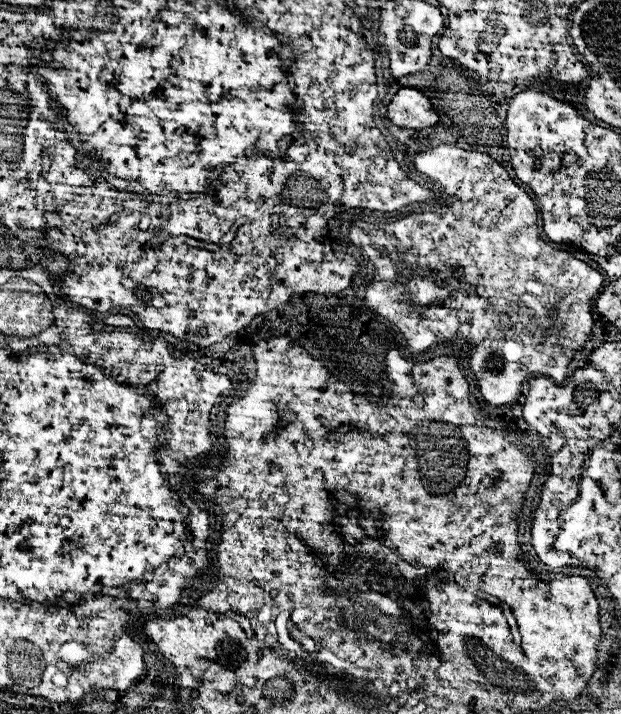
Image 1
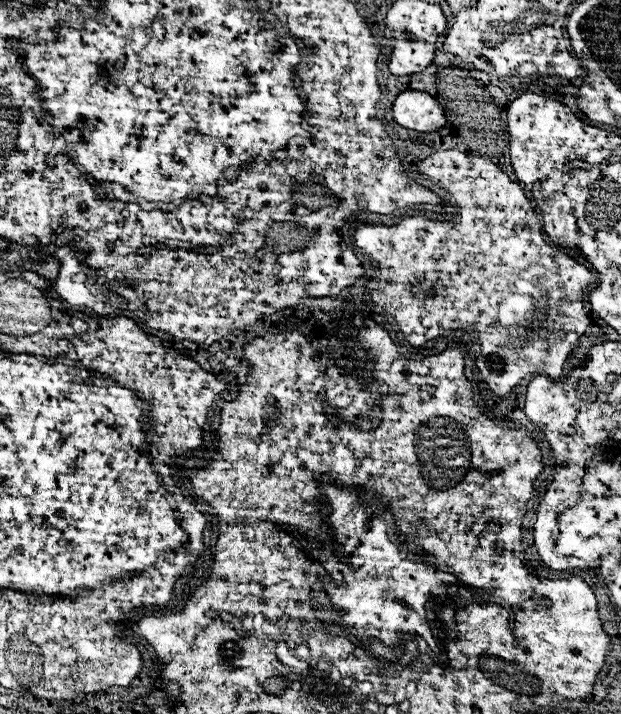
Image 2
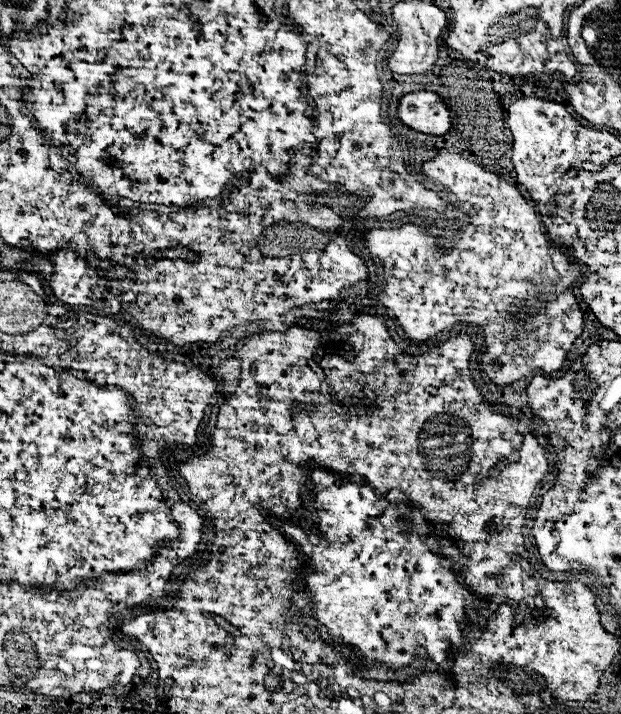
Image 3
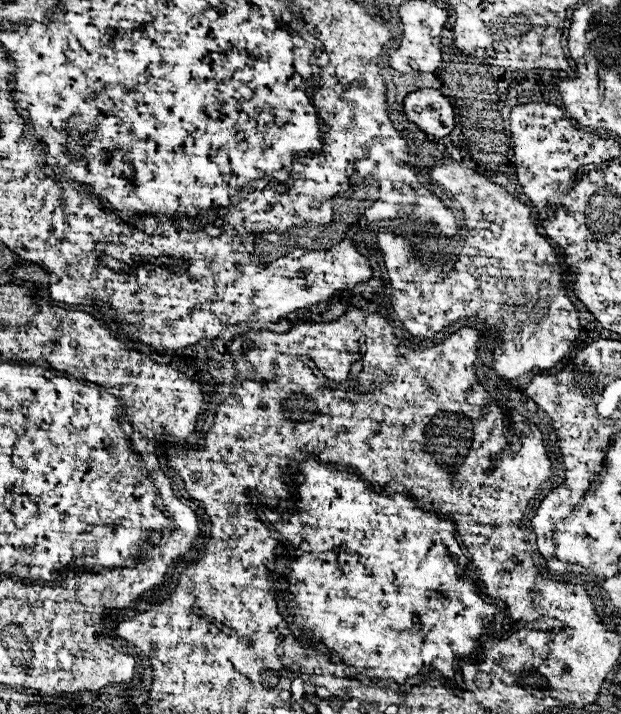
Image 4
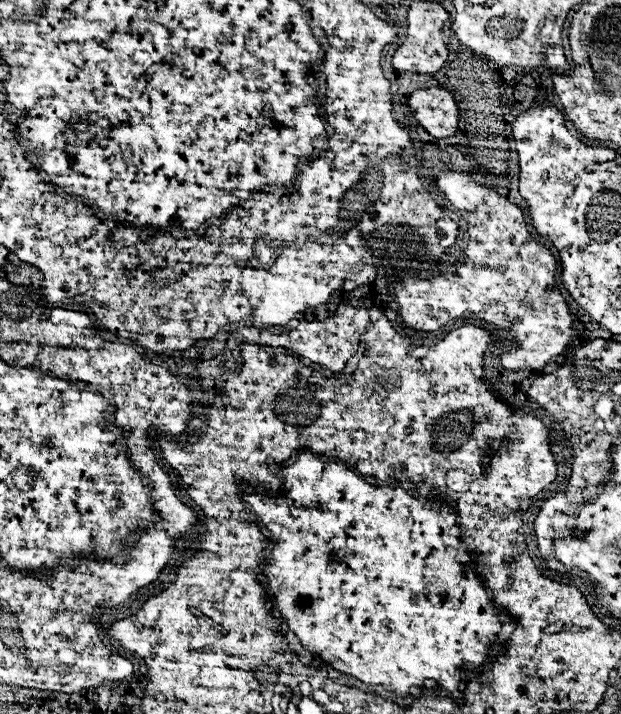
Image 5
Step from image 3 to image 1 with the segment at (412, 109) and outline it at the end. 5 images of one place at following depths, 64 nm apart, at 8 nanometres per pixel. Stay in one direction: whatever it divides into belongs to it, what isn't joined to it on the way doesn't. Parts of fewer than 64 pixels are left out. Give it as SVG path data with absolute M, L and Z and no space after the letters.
M402 88L388 104L388 118L402 128L424 130L440 122L430 98L416 88Z

